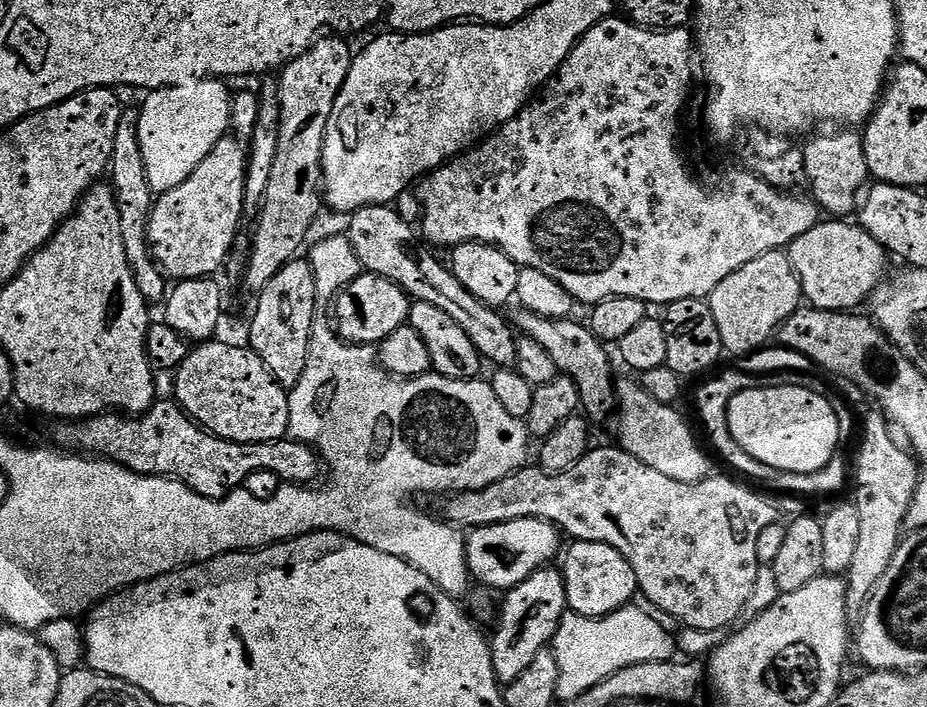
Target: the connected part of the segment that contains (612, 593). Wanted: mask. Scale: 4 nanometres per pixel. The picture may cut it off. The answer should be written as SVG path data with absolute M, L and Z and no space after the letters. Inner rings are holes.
M577 540L569 543L563 553L562 571L568 611L577 612L588 620L602 618L606 614L614 614L619 608L629 607L638 595L634 570L630 562L614 546L606 546L602 542L586 542Z

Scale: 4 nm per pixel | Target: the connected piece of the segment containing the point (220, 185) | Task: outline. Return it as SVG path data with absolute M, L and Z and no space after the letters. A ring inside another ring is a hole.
M235 135L224 136L202 158L202 162L178 186L169 188L167 192L161 192L155 197L152 213L148 215L146 225L146 244L152 247L152 256L160 263L160 268L168 276L173 276L173 281L202 280L217 275L216 271L228 260L232 247L236 244L236 231L240 228L240 220L244 215L244 179L248 173L248 157L246 148Z

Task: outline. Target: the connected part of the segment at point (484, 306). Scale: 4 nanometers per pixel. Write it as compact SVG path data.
M372 204L368 208L359 208L358 211L351 213L346 229L348 241L352 244L354 254L358 258L361 269L364 272L373 272L376 276L382 278L390 278L390 282L394 282L404 291L413 301L421 300L422 302L430 302L434 306L438 306L438 310L442 310L442 314L450 314L450 318L454 318L454 322L458 322L458 326L462 326L462 330L466 330L466 334L470 338L470 342L474 342L474 346L480 352L481 357L485 361L488 360L500 370L508 370L515 365L516 362L516 341L517 333L514 331L513 325L504 321L504 312L491 308L486 302L482 302L478 298L474 298L474 294L470 294L466 290L466 286L462 286L462 282L458 282L458 278L452 272L451 267L447 263L444 264L440 260L436 260L436 256L427 247L419 248L416 245L416 236L418 240L418 232L411 228L398 213L395 207L385 206L382 204Z

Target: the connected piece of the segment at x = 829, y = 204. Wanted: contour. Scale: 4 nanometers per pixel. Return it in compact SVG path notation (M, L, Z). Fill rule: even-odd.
M828 130L825 136L813 135L809 144L803 145L804 149L804 169L806 170L807 191L812 191L811 197L815 200L821 213L827 214L832 218L848 218L857 211L858 201L865 191L866 185L870 180L868 163L866 162L866 150L861 133L856 130Z

